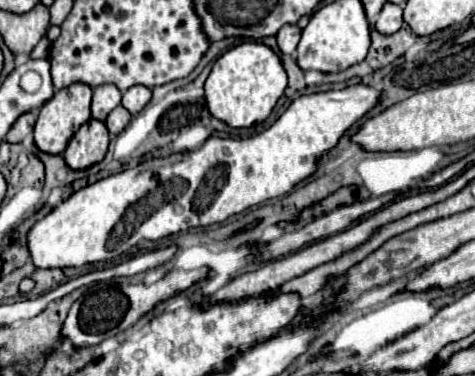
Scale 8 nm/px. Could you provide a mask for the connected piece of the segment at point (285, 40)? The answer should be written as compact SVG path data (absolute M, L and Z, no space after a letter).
M284 26L278 34L276 34L276 40L278 40L278 48L282 54L294 54L296 52L296 46L300 42L300 28L298 26Z

